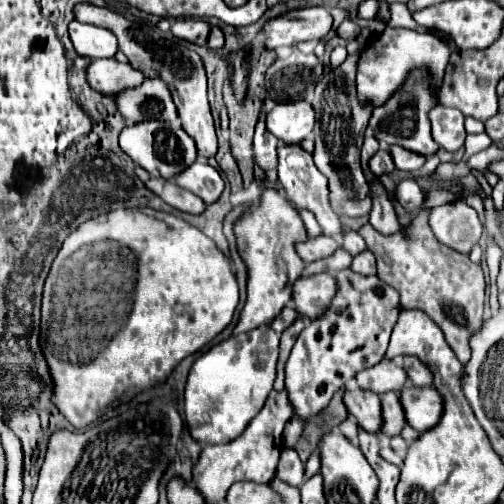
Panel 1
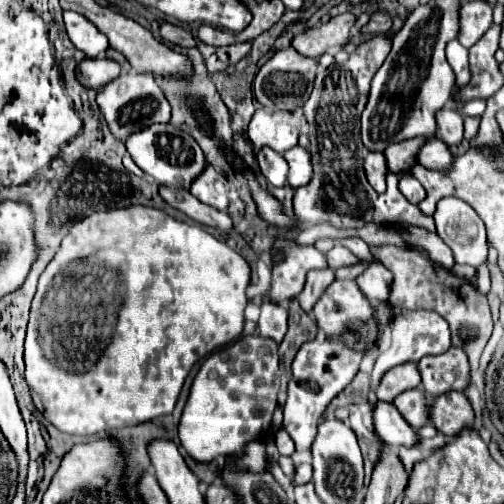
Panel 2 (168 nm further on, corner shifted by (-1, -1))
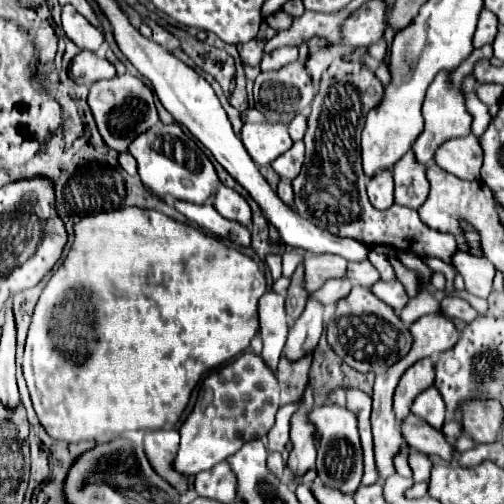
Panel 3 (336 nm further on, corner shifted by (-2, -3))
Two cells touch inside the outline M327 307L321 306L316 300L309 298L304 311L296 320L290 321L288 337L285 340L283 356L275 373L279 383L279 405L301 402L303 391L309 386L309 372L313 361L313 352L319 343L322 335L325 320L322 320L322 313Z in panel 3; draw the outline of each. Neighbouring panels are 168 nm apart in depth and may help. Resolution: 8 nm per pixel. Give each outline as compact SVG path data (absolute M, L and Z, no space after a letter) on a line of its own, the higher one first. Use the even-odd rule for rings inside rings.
M312 298L308 299L300 317L290 321L283 357L295 362L313 354L323 332L324 311L327 311L327 307L321 306L321 303Z
M281 356L275 373L279 383L279 405L301 402L303 391L309 386L309 372L313 356L302 357L298 361L288 361Z

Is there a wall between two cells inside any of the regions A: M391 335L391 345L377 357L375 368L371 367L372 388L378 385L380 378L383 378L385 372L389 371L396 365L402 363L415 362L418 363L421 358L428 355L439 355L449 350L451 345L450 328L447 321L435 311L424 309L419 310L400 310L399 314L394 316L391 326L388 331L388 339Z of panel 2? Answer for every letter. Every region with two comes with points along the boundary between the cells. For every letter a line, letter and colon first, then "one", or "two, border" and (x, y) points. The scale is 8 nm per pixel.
A: one

